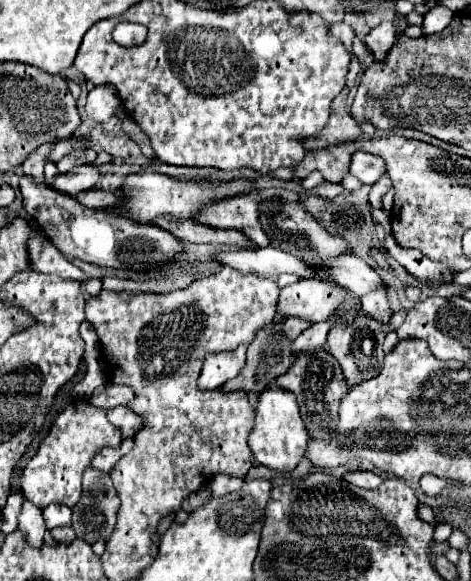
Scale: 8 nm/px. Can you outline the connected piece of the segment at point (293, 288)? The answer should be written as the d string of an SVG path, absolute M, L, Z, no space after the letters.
M318 278L300 280L280 290L276 312L282 318L302 318L310 324L324 322L340 304L340 290Z

